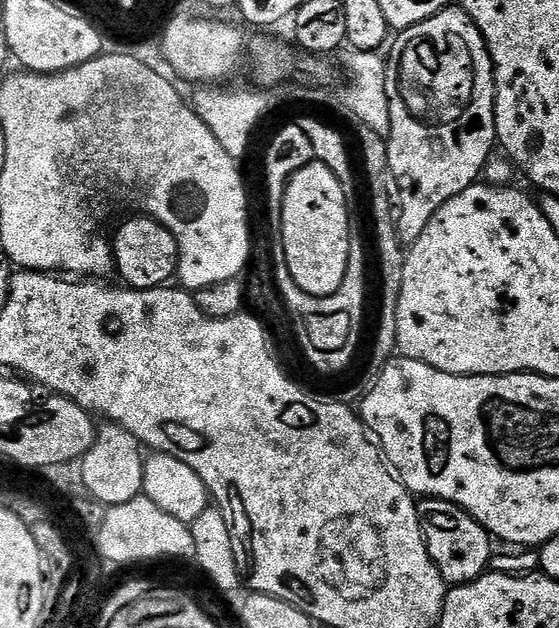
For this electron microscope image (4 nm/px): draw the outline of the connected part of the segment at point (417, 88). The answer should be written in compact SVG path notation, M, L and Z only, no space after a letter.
M459 6L443 8L438 14L403 29L397 36L400 37L397 40L395 37L390 44L392 53L386 56L386 97L390 104L390 134L387 138L388 171L391 183L394 185L394 204L398 209L394 216L396 232L400 235L401 245L410 246L418 242L418 238L422 238L422 230L430 226L430 218L434 218L434 214L438 214L438 210L446 206L450 198L462 194L462 190L466 190L471 184L481 179L488 157L493 155L498 144L496 138L496 74L492 67L492 56L488 53L487 46L484 45L484 36L476 29L475 22Z

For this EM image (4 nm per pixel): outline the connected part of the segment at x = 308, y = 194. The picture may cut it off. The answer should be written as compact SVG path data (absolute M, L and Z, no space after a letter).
M318 159L302 166L286 186L284 204L280 208L279 239L284 239L282 255L297 289L308 298L332 298L346 278L346 270L354 251L352 220L348 217L350 202L342 194L342 182L334 178L334 170Z

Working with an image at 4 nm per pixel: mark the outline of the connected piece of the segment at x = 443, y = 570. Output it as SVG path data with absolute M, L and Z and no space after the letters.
M424 498L416 505L424 541L434 566L442 574L445 585L455 586L474 582L489 571L493 537L466 510L445 500Z

